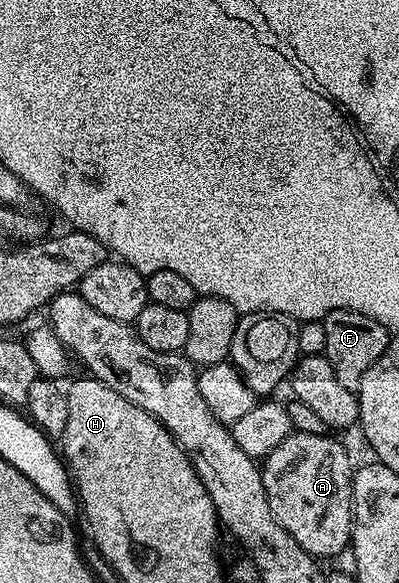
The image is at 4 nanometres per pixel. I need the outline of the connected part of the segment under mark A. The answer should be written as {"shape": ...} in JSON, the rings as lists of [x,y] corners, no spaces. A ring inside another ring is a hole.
{"shape":[[[292,431],[287,439],[275,449],[271,455],[264,457],[263,463],[260,465],[261,477],[263,478],[263,490],[267,494],[267,502],[271,502],[271,514],[275,514],[275,518],[279,522],[279,526],[283,526],[283,530],[287,530],[287,534],[291,534],[291,538],[295,538],[295,542],[299,542],[299,546],[303,551],[314,558],[322,558],[321,556],[337,556],[341,551],[350,547],[353,539],[353,474],[355,464],[349,461],[349,456],[345,453],[345,448],[337,440],[332,440],[329,434],[309,434]]]}

